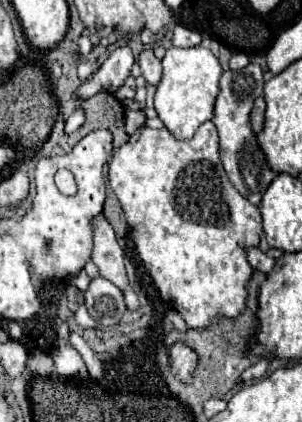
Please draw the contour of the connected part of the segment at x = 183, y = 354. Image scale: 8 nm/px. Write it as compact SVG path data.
M174 344L172 346L172 372L182 382L190 382L194 368L196 368L196 354L184 344Z

